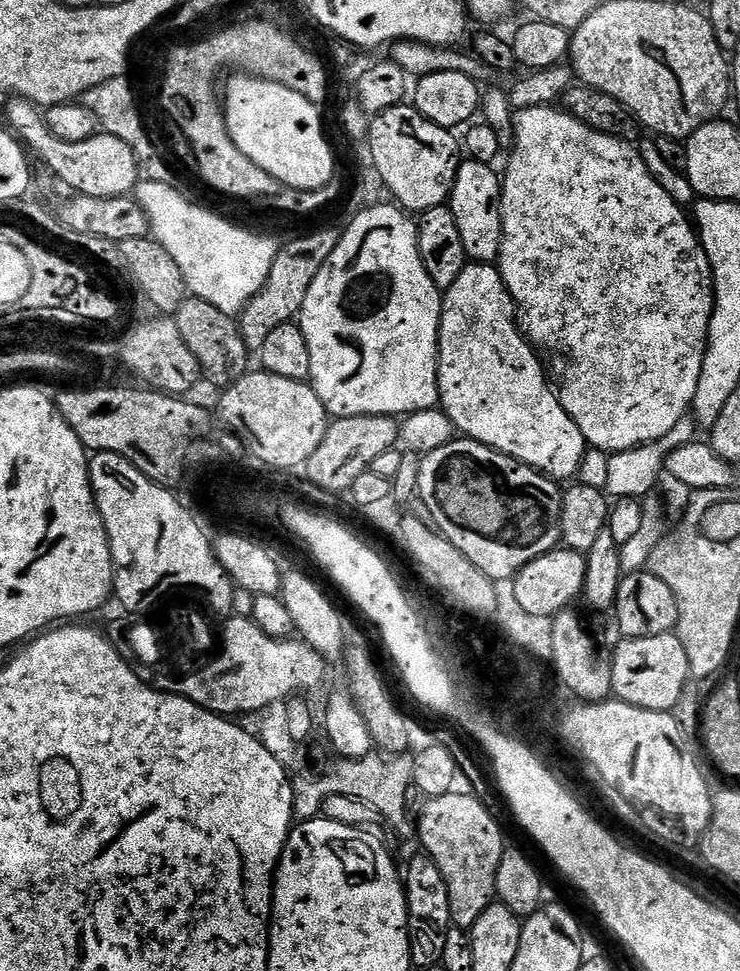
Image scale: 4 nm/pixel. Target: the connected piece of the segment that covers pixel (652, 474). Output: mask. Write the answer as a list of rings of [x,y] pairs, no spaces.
[[[685,418],[678,422],[678,426],[674,426],[674,430],[670,430],[670,434],[666,434],[649,444],[644,444],[641,448],[631,448],[625,452],[613,452],[607,457],[608,465],[604,468],[604,483],[602,483],[607,495],[612,498],[643,498],[640,505],[642,510],[641,528],[626,543],[619,545],[621,566],[625,573],[647,569],[650,554],[654,554],[654,550],[664,539],[666,535],[664,504],[656,496],[645,498],[644,495],[659,482],[660,476],[662,477],[664,459],[674,450],[693,443],[697,439],[696,432],[698,433],[696,421]]]

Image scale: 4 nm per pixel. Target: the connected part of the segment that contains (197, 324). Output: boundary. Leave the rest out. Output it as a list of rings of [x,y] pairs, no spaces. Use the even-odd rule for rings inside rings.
[[[189,295],[174,314],[174,319],[178,334],[182,334],[182,342],[190,346],[197,364],[200,365],[203,379],[208,379],[212,384],[227,386],[249,371],[250,349],[240,336],[240,325],[233,317],[218,310],[218,306],[210,306],[210,302]]]

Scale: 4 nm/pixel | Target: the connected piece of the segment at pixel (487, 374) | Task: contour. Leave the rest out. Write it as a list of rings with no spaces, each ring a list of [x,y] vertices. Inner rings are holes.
[[[465,263],[454,286],[443,289],[440,315],[440,361],[438,362],[439,407],[450,417],[457,433],[490,446],[536,468],[557,482],[565,482],[584,460],[584,435],[566,414],[560,397],[548,385],[544,368],[533,345],[518,327],[518,309],[495,263]]]

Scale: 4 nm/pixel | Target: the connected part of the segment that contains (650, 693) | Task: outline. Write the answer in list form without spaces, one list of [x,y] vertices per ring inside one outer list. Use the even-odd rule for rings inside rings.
[[[667,632],[654,638],[621,639],[616,653],[611,653],[612,690],[615,699],[642,710],[672,712],[684,688],[690,683],[688,659],[680,637]]]

